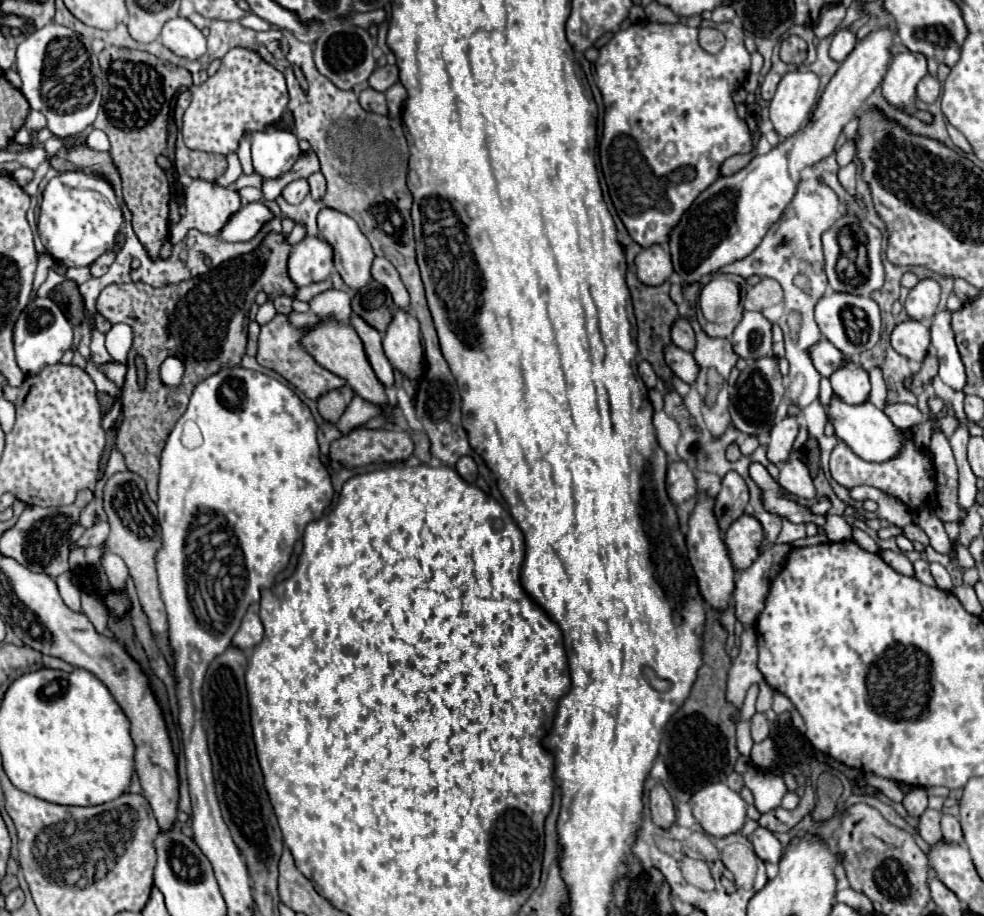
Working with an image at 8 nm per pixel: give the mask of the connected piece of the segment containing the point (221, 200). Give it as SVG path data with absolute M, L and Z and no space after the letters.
M191 178L187 188L185 188L185 208L187 208L187 216L181 218L179 224L175 224L170 228L169 240L173 245L183 241L183 238L191 229L197 229L199 232L205 232L205 234L219 234L219 230L229 220L229 216L235 214L241 208L241 200L239 200L237 190L225 188L217 182Z

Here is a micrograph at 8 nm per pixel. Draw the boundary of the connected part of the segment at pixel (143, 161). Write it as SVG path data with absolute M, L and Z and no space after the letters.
M117 46L101 50L99 66L103 70L103 100L93 128L103 130L111 142L109 154L121 176L123 200L131 210L133 232L149 258L155 260L163 242L169 238L169 184L155 160L167 148L167 112L175 94L187 86L187 70L163 62L153 54Z

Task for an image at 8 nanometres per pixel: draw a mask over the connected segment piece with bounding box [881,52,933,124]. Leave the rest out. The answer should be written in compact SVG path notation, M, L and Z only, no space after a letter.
M913 52L897 54L883 78L881 92L883 98L897 110L911 114L925 124L931 124L933 114L925 110L917 110L915 106L917 100L915 86L925 74L927 74L927 62L923 54L913 54Z

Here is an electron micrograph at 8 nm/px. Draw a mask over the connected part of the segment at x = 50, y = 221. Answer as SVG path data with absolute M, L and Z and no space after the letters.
M63 172L53 178L41 202L37 232L45 250L65 266L89 266L115 246L115 234L123 224L123 212L111 184L87 172Z

